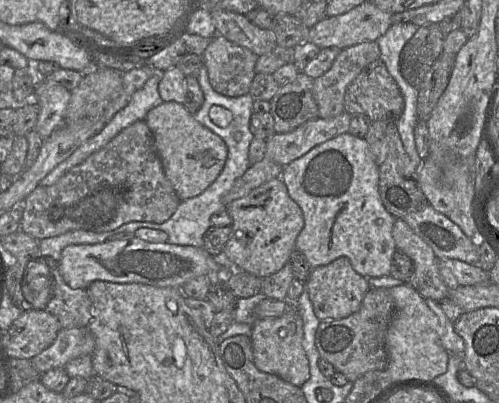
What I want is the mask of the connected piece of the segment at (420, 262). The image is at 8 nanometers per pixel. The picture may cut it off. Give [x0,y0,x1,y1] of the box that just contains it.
[392,219,449,302]

